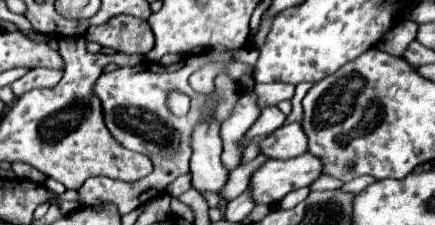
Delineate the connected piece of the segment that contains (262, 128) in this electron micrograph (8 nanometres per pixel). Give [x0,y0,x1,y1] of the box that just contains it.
[247,105,285,141]

